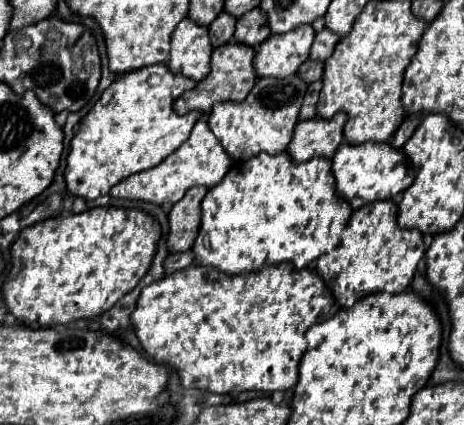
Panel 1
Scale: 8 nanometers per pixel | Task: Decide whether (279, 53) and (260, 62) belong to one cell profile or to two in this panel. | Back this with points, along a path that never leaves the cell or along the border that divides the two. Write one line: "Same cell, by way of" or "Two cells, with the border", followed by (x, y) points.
Same cell, by way of (270, 57)

